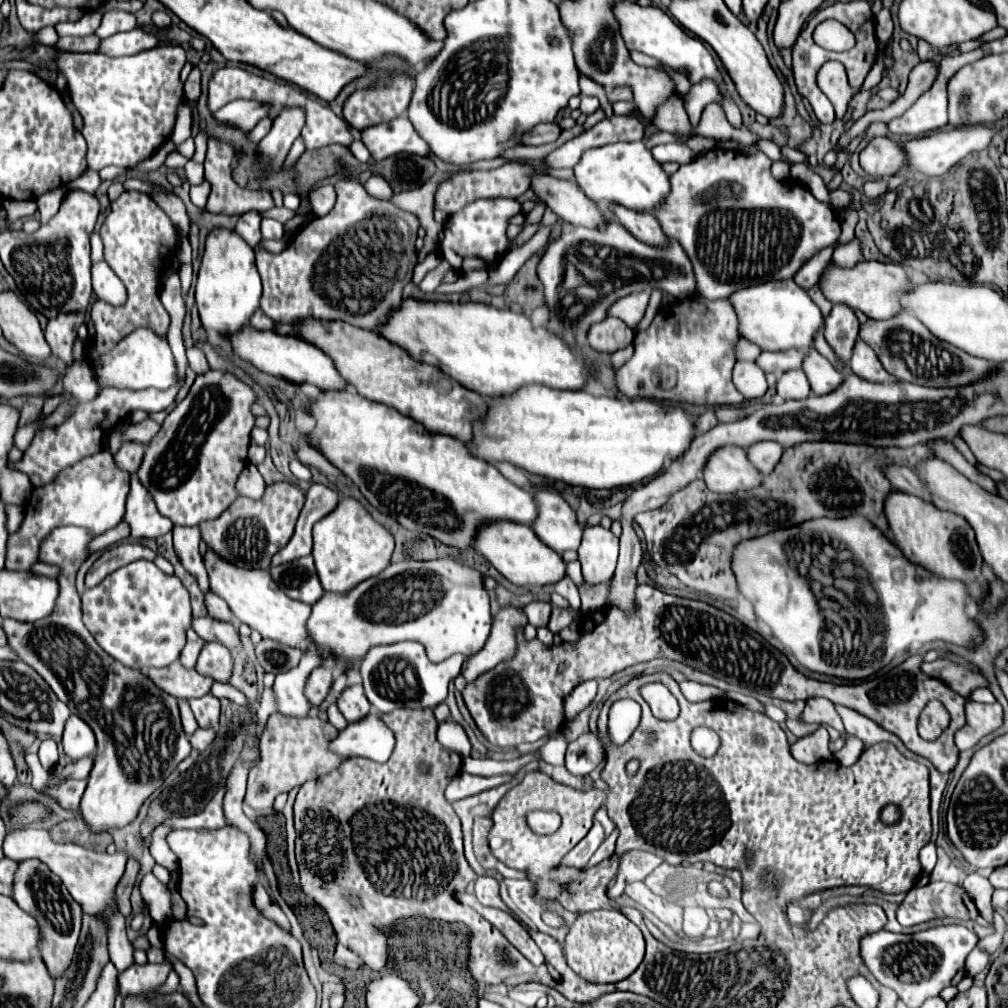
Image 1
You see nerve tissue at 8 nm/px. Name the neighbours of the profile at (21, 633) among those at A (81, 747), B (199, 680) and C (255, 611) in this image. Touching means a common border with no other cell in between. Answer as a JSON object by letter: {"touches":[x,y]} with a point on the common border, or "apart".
{"A":{"touches":[91,730]},"B":{"touches":[157,686]},"C":"apart"}

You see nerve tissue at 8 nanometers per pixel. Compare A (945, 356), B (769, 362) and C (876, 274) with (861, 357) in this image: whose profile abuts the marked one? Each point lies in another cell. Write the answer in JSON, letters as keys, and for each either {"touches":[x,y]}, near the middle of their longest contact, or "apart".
{"A":{"touches":[878,358]},"B":"apart","C":"apart"}

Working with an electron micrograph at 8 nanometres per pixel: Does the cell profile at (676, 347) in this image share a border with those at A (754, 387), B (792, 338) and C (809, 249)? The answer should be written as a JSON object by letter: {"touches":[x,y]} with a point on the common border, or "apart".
{"A":{"touches":[735,385]},"B":{"touches":[736,317]},"C":{"touches":[710,298]}}

